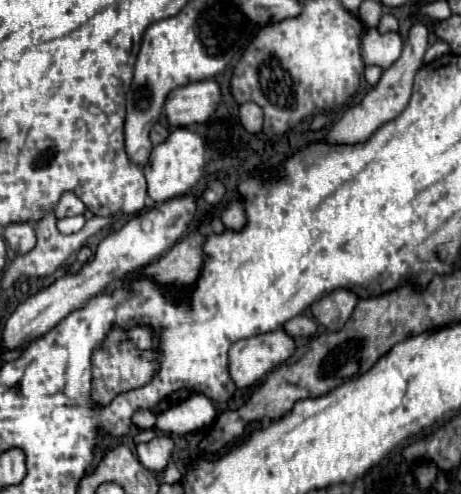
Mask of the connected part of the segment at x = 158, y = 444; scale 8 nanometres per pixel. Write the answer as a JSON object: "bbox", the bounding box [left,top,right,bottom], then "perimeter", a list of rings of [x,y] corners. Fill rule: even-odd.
{"bbox":[136,434,174,472],"perimeter":[[[160,434],[154,440],[150,440],[148,444],[140,444],[136,448],[138,460],[142,462],[142,466],[152,472],[162,472],[168,466],[172,450],[174,450],[174,442],[166,434]]]}

